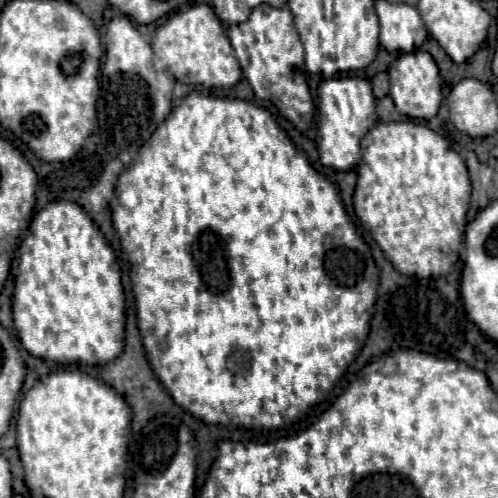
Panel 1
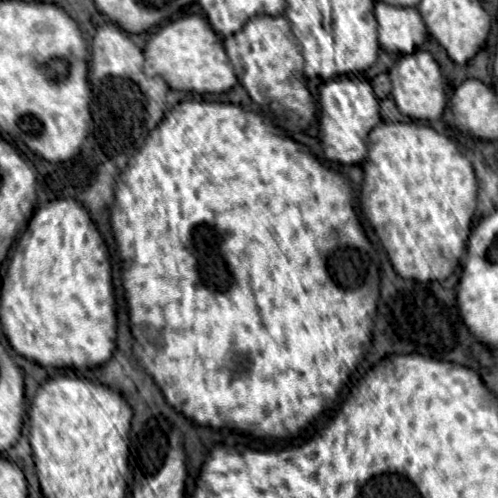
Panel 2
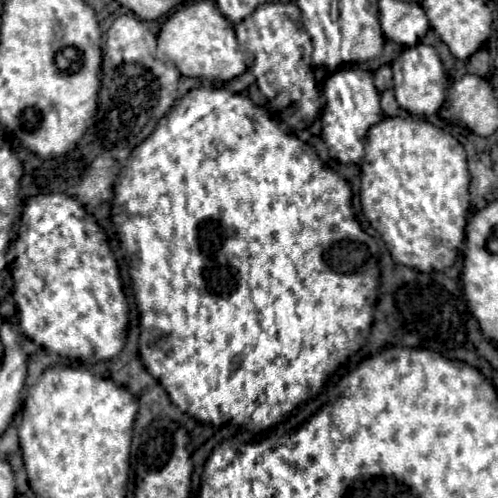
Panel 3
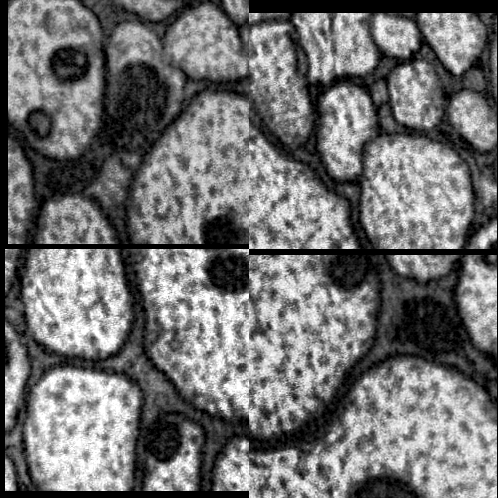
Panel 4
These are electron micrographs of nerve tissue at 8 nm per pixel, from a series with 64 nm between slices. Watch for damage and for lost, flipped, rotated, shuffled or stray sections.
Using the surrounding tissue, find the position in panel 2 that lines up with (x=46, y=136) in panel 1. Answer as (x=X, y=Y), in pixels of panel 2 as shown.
(x=45, y=136)

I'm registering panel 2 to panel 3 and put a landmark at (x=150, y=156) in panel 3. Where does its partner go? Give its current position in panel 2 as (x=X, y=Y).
(x=146, y=166)

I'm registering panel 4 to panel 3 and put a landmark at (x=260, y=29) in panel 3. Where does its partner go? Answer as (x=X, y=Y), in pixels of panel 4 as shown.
(x=254, y=46)

